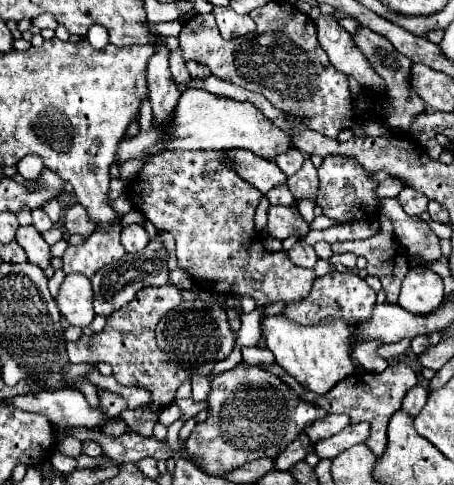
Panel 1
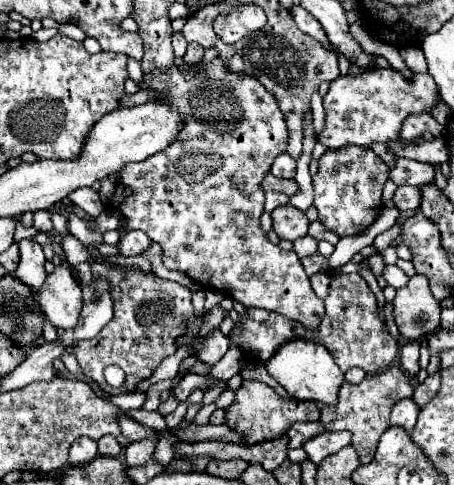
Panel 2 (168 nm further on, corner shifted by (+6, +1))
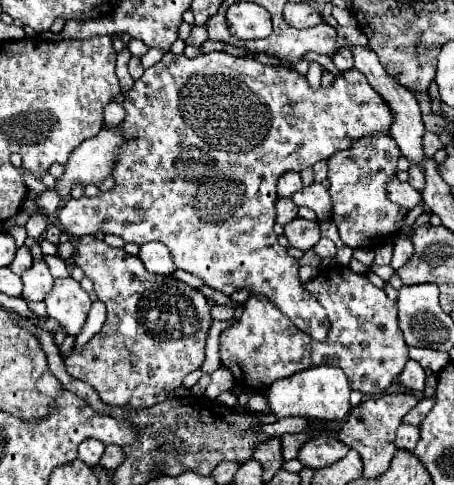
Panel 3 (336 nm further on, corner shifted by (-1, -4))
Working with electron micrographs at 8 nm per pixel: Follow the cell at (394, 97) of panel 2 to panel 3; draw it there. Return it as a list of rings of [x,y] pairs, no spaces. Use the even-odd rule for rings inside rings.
[[[166,52],[164,58],[148,68],[140,80],[134,82],[134,86],[128,90],[126,100],[122,102],[126,116],[120,122],[122,134],[124,134],[124,144],[114,160],[114,188],[108,192],[100,192],[98,196],[82,196],[78,200],[68,198],[64,200],[64,204],[58,210],[58,220],[62,224],[62,228],[70,234],[70,236],[84,236],[84,234],[98,234],[100,230],[104,234],[114,234],[120,236],[124,242],[134,242],[134,244],[146,244],[150,240],[158,240],[162,244],[168,246],[168,250],[172,252],[174,264],[180,270],[186,270],[190,274],[196,274],[204,280],[206,286],[230,296],[232,292],[240,290],[240,288],[250,288],[252,294],[262,294],[266,298],[272,300],[274,306],[280,306],[280,310],[304,332],[308,332],[314,340],[324,340],[328,334],[328,318],[324,314],[324,308],[320,306],[320,302],[316,302],[316,298],[312,298],[306,290],[302,290],[302,282],[298,280],[298,264],[294,258],[290,258],[286,254],[286,248],[282,248],[276,240],[274,234],[274,224],[276,224],[276,182],[282,174],[286,172],[302,172],[308,166],[314,166],[318,160],[326,160],[330,158],[334,152],[346,150],[352,142],[360,140],[362,136],[368,134],[378,134],[378,132],[390,132],[390,124],[392,124],[392,114],[388,110],[388,104],[382,102],[380,94],[376,94],[376,90],[368,84],[366,76],[356,70],[344,70],[342,74],[338,74],[332,82],[332,86],[328,88],[318,88],[312,90],[306,76],[298,74],[296,70],[290,68],[280,68],[280,66],[268,66],[258,62],[256,58],[236,58],[232,54],[226,52],[208,52],[208,54],[200,54],[196,58],[186,58],[184,54],[176,56],[172,52]]]

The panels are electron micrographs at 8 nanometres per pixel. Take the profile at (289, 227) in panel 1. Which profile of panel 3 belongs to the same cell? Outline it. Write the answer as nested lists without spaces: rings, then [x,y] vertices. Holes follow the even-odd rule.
[[[294,218],[284,226],[284,236],[288,238],[290,246],[306,252],[320,240],[320,228],[318,228],[318,222]]]

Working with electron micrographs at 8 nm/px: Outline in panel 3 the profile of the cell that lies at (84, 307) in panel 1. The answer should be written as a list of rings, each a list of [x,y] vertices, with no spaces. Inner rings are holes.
[[[74,278],[56,280],[52,292],[46,296],[44,302],[48,306],[48,316],[56,318],[72,336],[82,330],[92,306],[88,292],[84,292]]]

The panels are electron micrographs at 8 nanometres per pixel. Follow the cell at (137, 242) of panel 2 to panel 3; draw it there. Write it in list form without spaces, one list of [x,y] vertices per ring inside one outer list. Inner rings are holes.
[[[148,242],[144,246],[140,246],[140,260],[144,262],[146,270],[152,272],[152,274],[174,274],[176,272],[176,266],[172,262],[172,256],[170,256],[170,250],[160,244],[160,242]]]

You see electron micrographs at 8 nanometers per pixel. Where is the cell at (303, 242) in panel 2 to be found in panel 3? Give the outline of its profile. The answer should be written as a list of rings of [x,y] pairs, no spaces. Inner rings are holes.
[[[320,238],[320,242],[314,246],[314,252],[322,258],[334,258],[336,256],[336,246],[328,238]]]

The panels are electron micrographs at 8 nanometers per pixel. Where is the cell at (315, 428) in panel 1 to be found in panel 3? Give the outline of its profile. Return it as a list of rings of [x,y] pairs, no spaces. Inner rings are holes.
[[[284,434],[280,436],[280,444],[282,444],[282,458],[288,462],[288,460],[294,460],[298,456],[298,450],[300,446],[308,440],[308,434]]]

